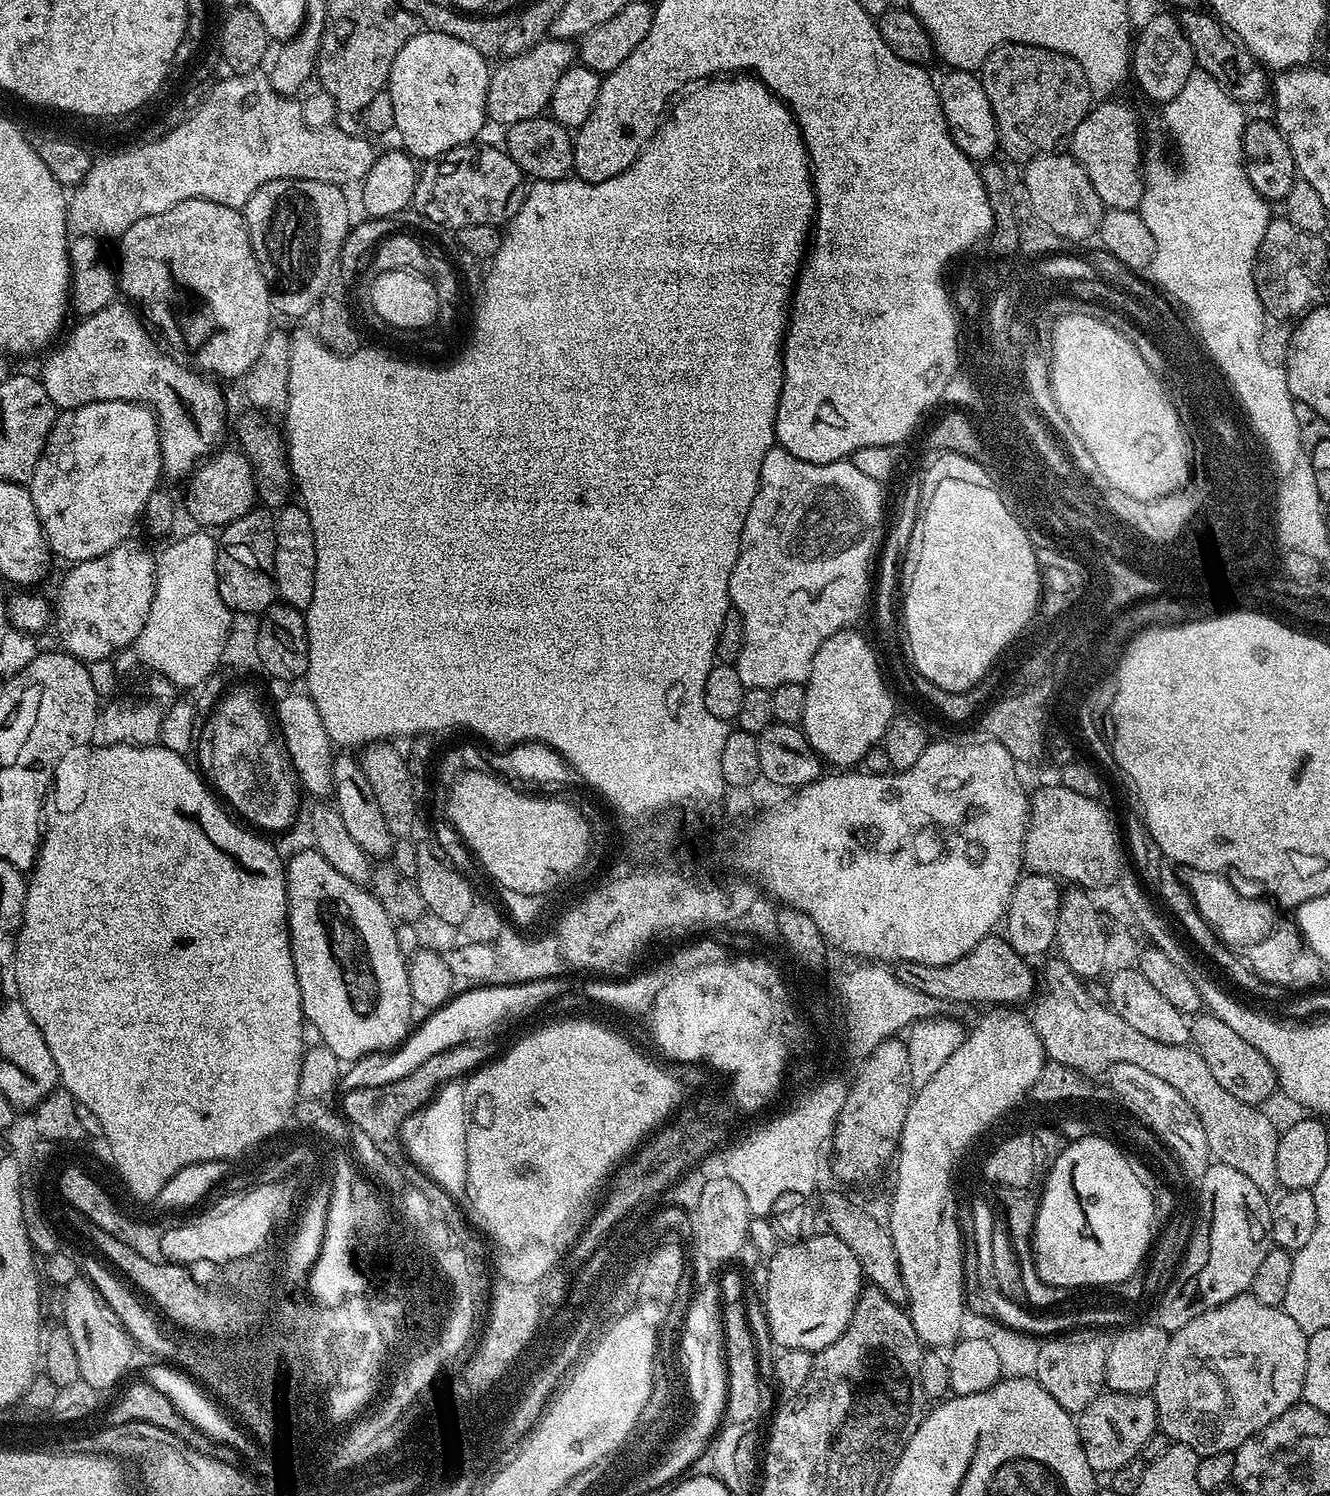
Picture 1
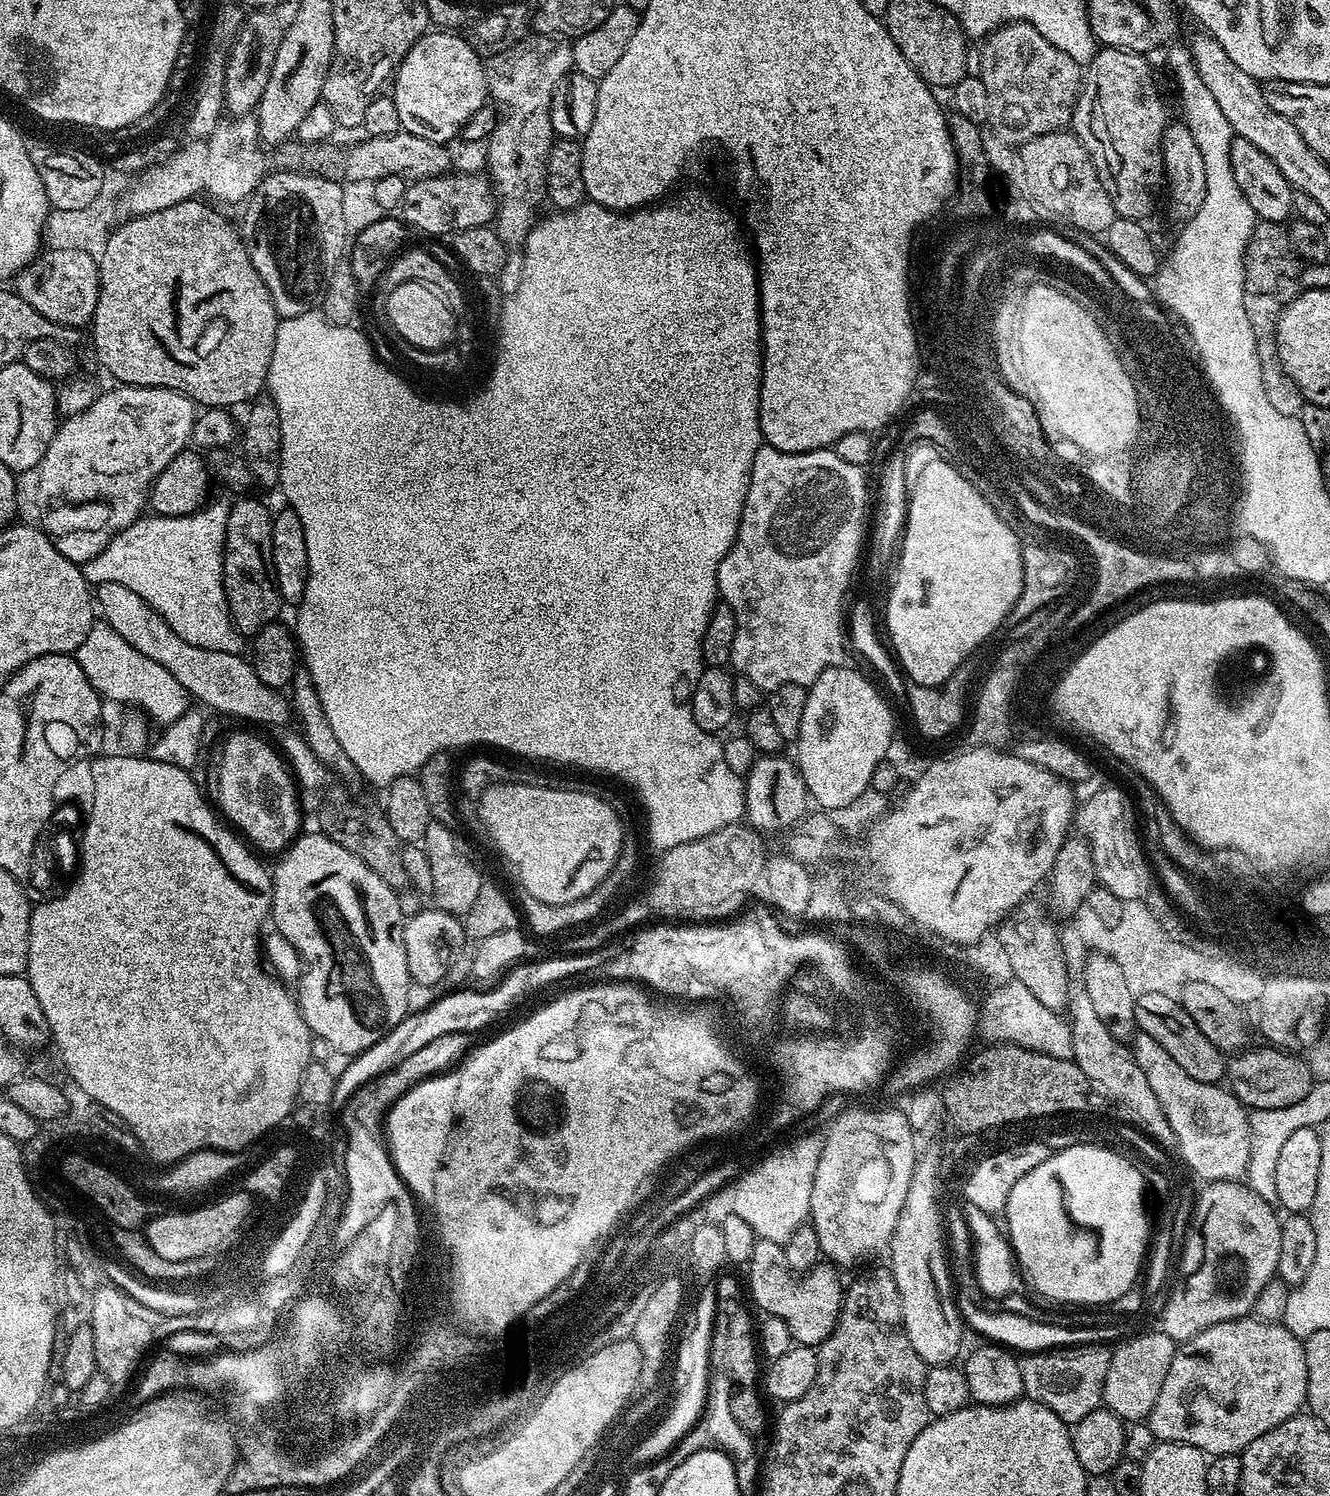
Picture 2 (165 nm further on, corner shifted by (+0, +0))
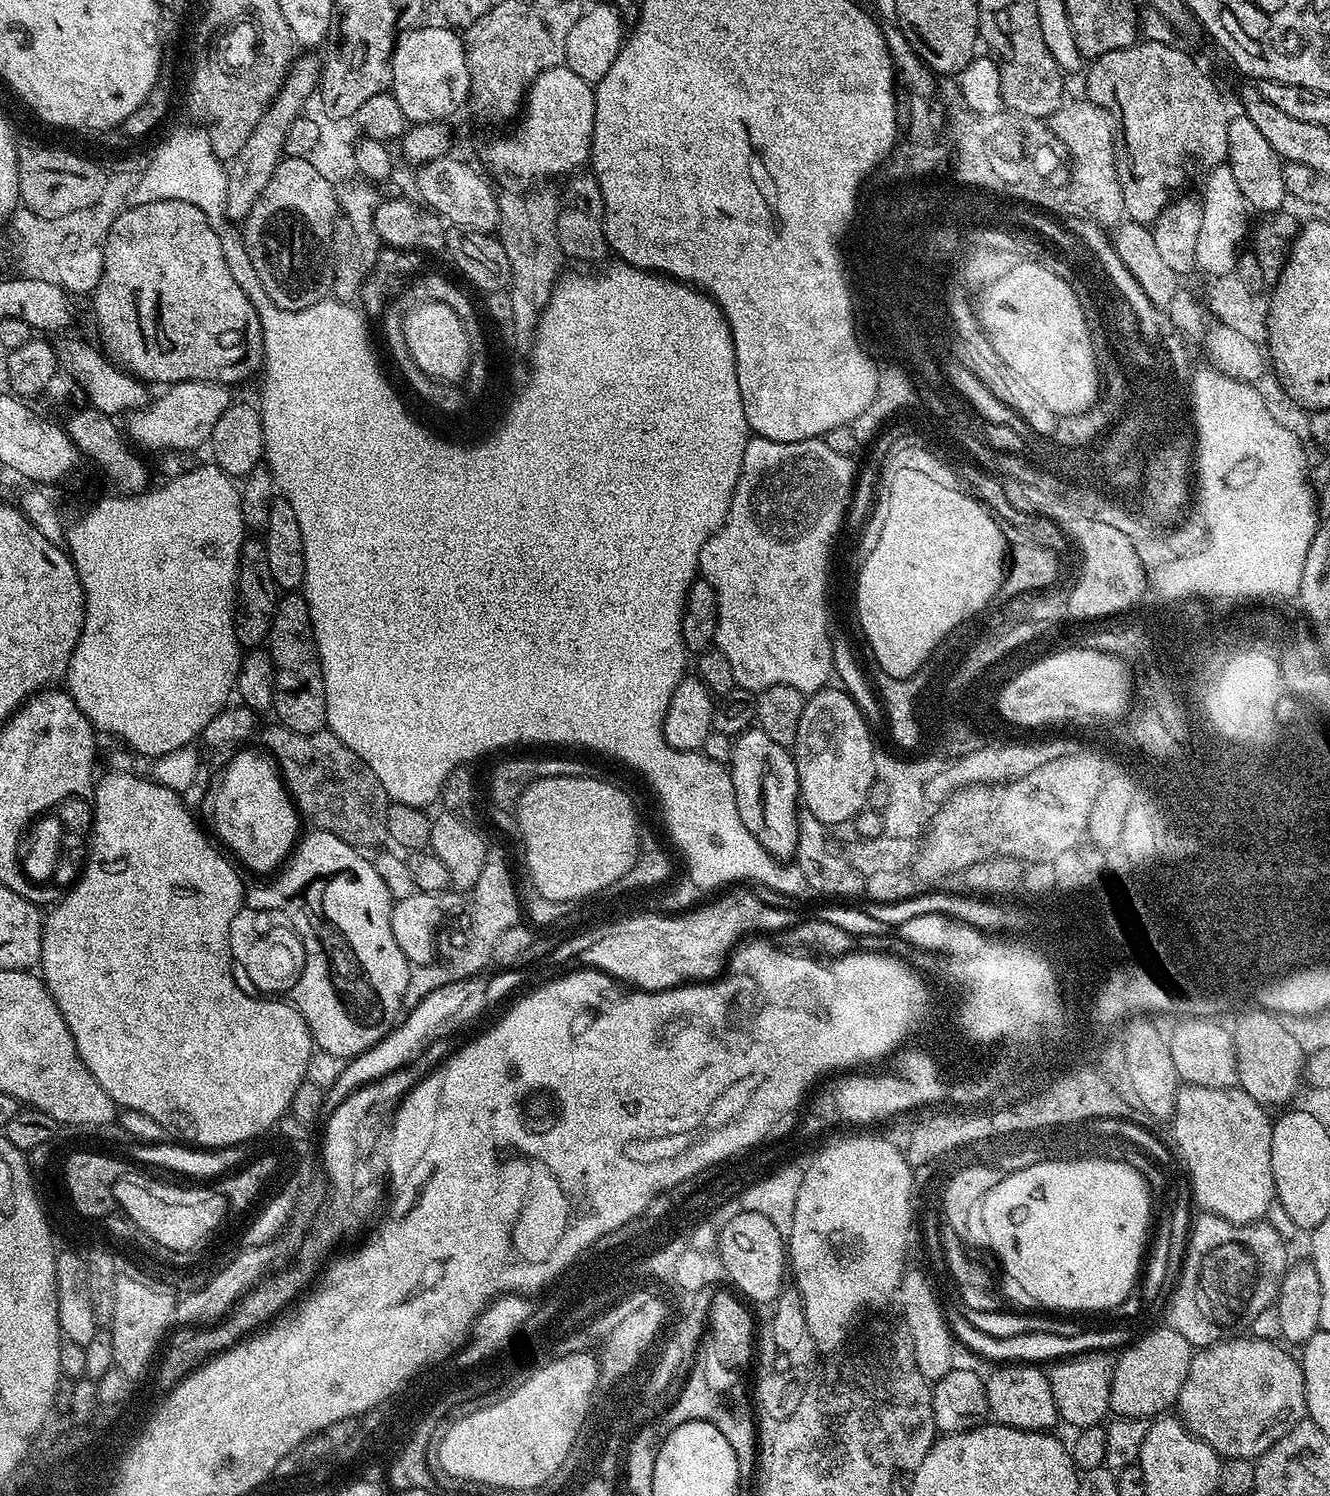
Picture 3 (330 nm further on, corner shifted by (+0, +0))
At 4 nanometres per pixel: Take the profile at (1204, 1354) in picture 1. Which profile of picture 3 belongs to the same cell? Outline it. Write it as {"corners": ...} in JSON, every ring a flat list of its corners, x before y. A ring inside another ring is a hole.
{"corners":[[1241,1334,1231,1340,1222,1340,1218,1344,1211,1344,1209,1348,1199,1349,1193,1355,1190,1362,1190,1370,1186,1374,1186,1382,1182,1382,1182,1390,1178,1401,1178,1415,1184,1424,1194,1435,1202,1438,1202,1442,1206,1442,1221,1458,1242,1458,1243,1460,1255,1461,1266,1450,1270,1450,1270,1446,1274,1446,1274,1442,1278,1442,1278,1438,1282,1438,1282,1434,1286,1434,1293,1428,1299,1420,1305,1419,1306,1416,1306,1394,1304,1393,1304,1369,1300,1366,1300,1361,1294,1355,1291,1356,1287,1352,1287,1347,1279,1348,1279,1343,1270,1340,1257,1340,1251,1334]]}

